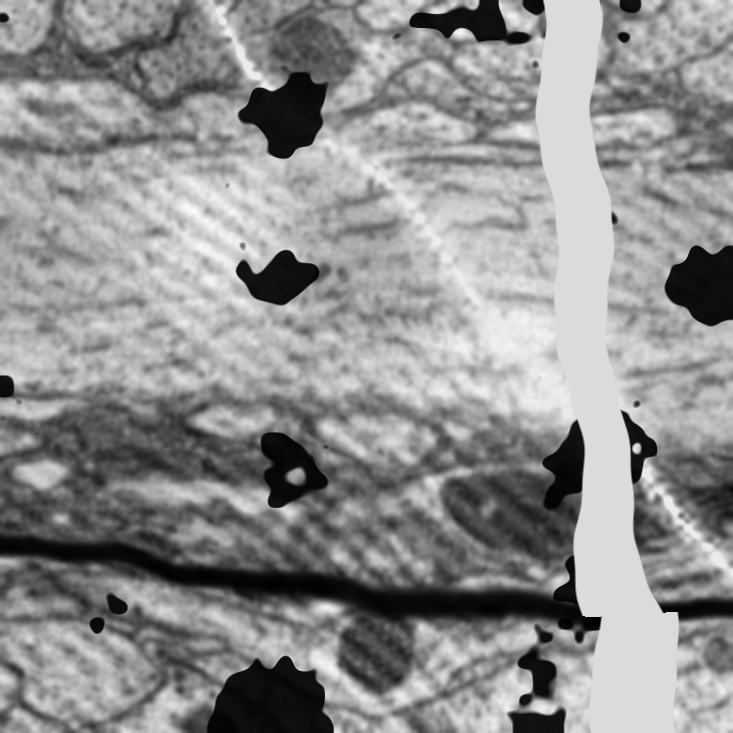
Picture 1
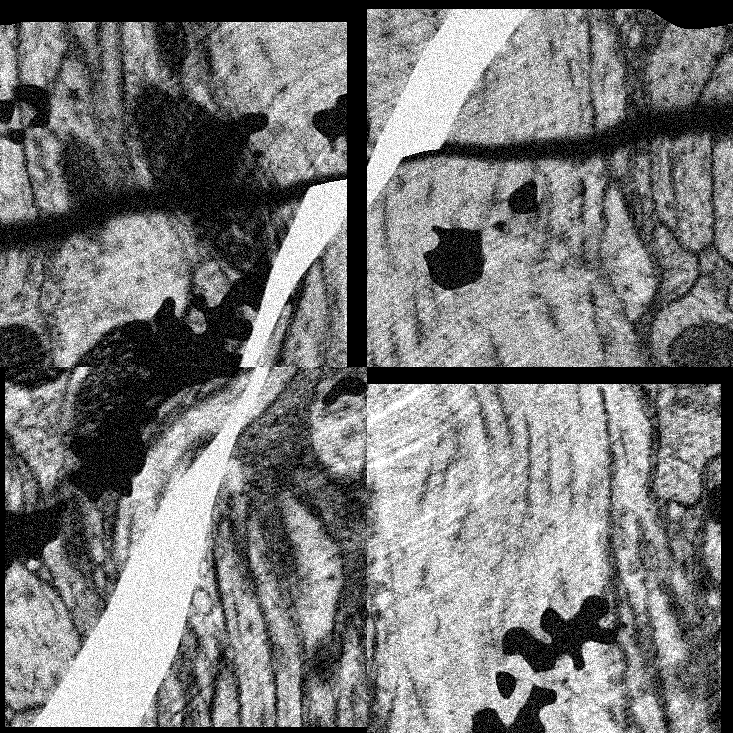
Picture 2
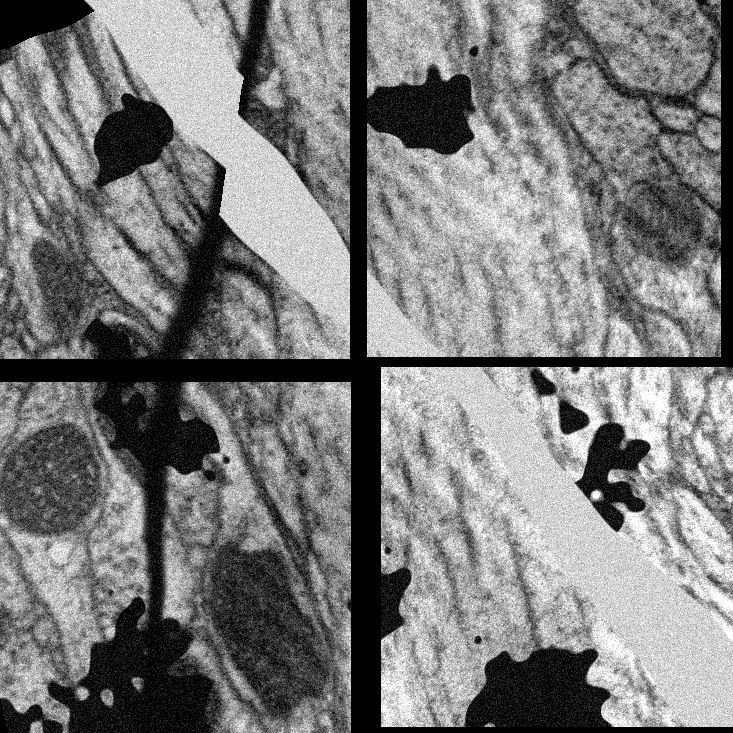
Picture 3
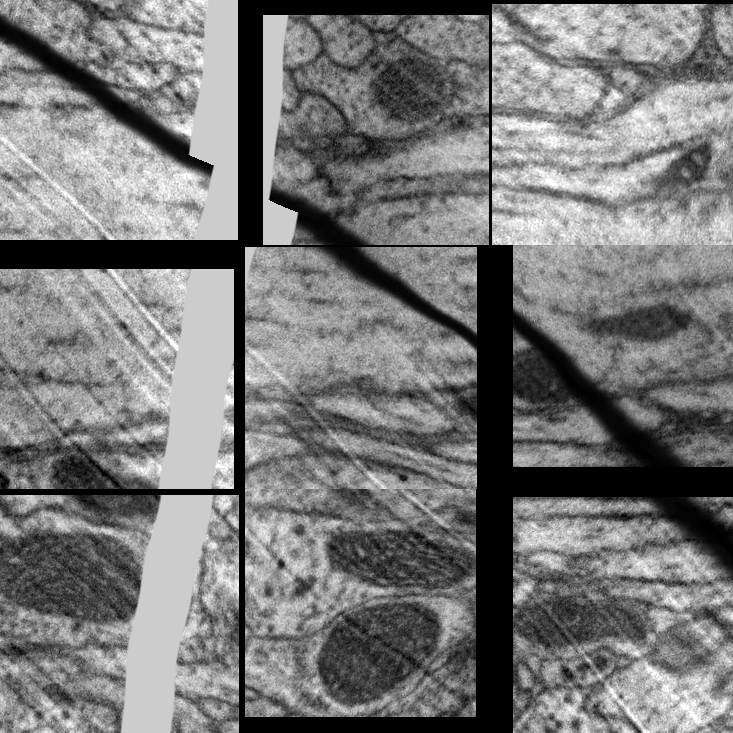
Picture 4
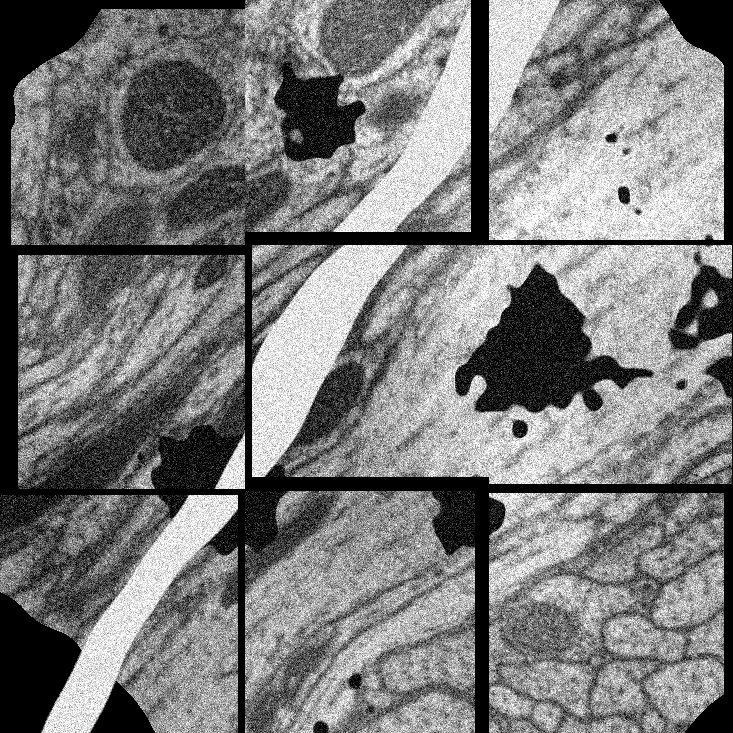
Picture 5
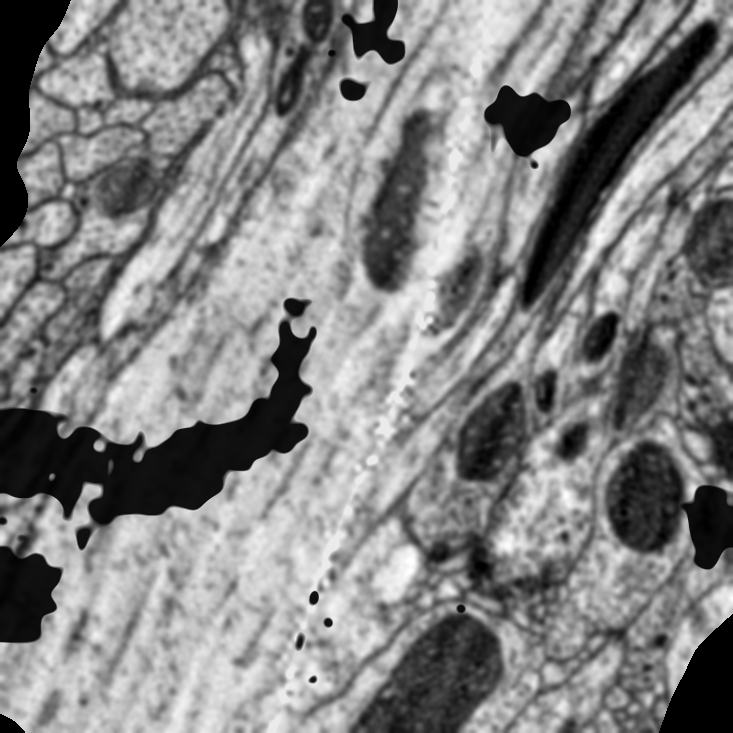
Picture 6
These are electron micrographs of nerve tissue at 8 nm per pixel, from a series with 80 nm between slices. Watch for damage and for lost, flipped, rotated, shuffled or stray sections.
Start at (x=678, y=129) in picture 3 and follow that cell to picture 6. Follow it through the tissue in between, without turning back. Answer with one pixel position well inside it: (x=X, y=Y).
(x=131, y=112)

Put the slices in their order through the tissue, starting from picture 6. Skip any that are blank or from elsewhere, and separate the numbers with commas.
6, 5, 4, 3, 2, 1

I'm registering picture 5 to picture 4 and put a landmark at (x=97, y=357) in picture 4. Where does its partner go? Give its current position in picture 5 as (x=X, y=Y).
(x=569, y=224)

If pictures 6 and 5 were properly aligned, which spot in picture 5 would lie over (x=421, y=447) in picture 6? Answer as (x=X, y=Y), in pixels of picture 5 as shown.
(x=321, y=217)

